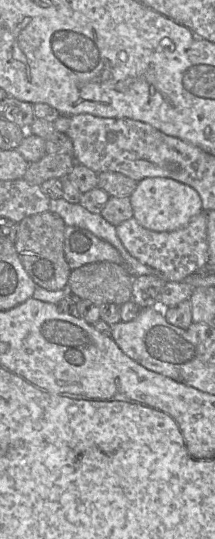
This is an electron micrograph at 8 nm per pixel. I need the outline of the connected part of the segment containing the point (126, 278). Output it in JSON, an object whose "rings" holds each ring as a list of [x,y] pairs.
{"rings":[[[99,261],[71,270],[67,289],[68,293],[73,293],[81,300],[90,301],[97,306],[105,304],[121,306],[132,299],[132,282],[134,277],[136,276],[130,275],[124,265]]]}

